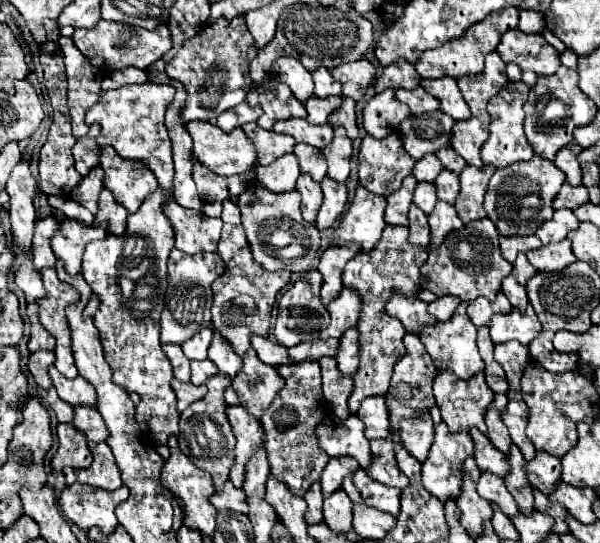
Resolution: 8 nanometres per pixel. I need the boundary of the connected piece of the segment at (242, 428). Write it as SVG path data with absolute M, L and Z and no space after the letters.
M227 405L225 413L227 413L227 419L229 419L231 427L233 427L235 439L237 439L235 463L231 467L229 479L231 479L231 483L235 487L243 487L245 463L247 463L249 455L253 453L253 449L263 445L263 431L261 431L261 423L257 419L253 419L253 415L249 415L239 405Z

